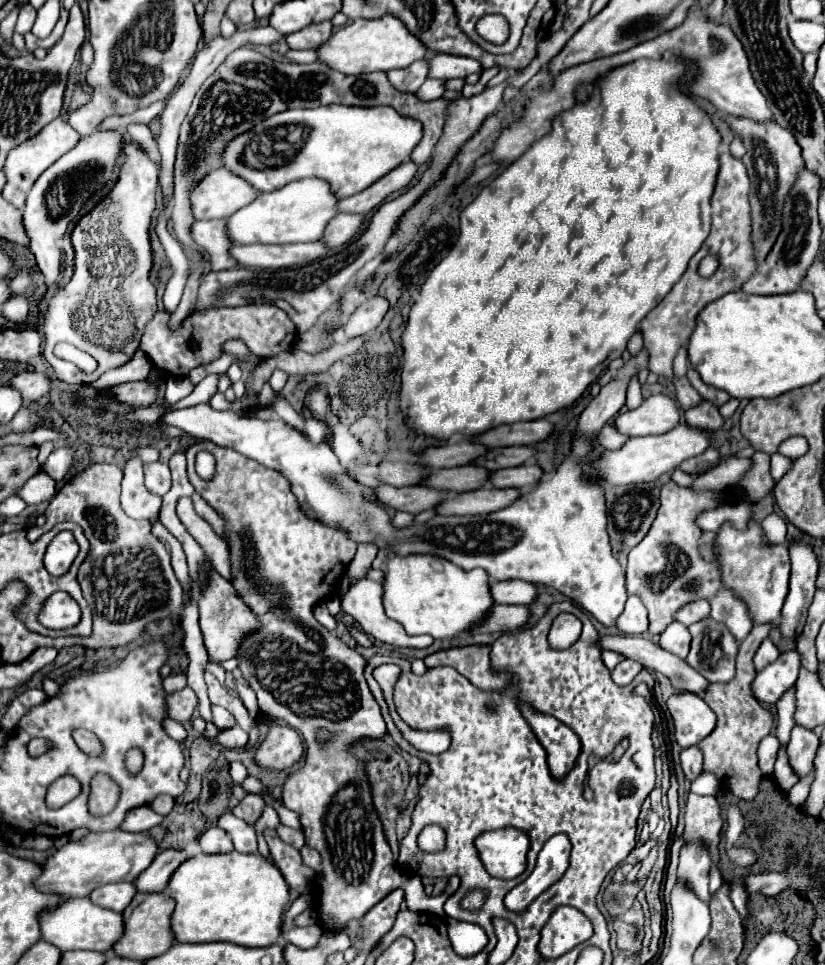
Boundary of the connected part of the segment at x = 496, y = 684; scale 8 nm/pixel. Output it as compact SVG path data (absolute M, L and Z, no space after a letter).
M488 644L478 646L462 646L462 648L448 648L438 650L428 656L428 668L434 666L452 666L462 676L466 676L478 690L484 692L502 692L510 686L512 676L508 672L494 672L490 662L490 648Z

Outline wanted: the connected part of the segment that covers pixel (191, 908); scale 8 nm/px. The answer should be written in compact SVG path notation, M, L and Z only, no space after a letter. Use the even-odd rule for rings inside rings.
M196 854L182 862L170 882L168 894L174 898L176 906L170 918L170 926L176 942L232 942L246 948L264 948L272 946L280 936L280 918L290 904L290 890L274 866L272 860L266 860L258 854Z

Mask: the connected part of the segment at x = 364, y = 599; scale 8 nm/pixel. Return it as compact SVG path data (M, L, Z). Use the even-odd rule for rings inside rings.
M360 578L352 582L348 590L348 614L360 624L360 628L374 640L392 644L392 646L410 646L426 648L434 642L432 636L408 636L402 624L390 620L382 608L382 588L380 582Z

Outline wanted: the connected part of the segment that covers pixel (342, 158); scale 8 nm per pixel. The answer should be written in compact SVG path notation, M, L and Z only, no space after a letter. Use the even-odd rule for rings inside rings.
M320 106L314 110L286 110L256 124L252 130L232 138L222 152L222 166L232 174L248 180L256 192L272 192L294 180L320 178L330 184L336 198L348 198L362 192L374 180L408 160L412 148L420 142L420 122L400 116L394 108L362 108L362 106Z

